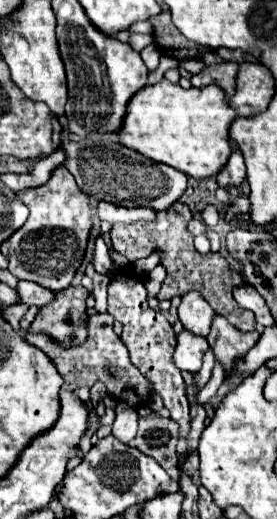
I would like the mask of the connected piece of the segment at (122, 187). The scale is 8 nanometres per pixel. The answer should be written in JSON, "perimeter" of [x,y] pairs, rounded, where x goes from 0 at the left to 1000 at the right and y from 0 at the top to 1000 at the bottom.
{"perimeter":[[[332,268],[289,276],[231,272],[224,283],[245,295],[231,322],[245,322],[245,329],[267,337],[282,360],[354,387],[390,387],[433,399],[542,399],[592,407],[614,403],[671,368],[679,341],[657,329],[563,314],[426,272],[375,272],[375,283]]]}

